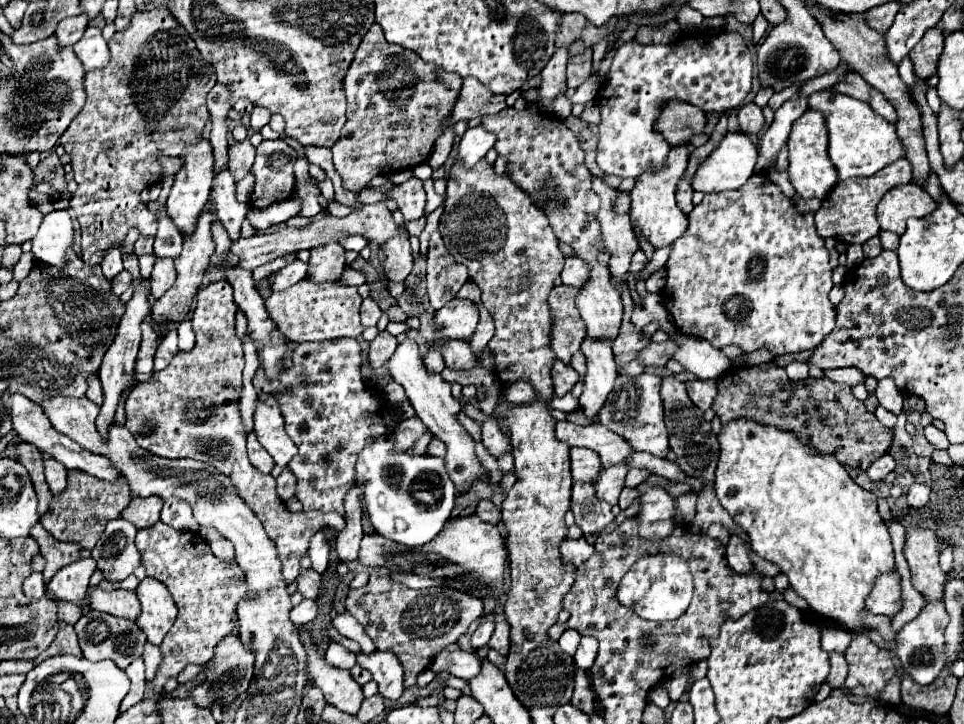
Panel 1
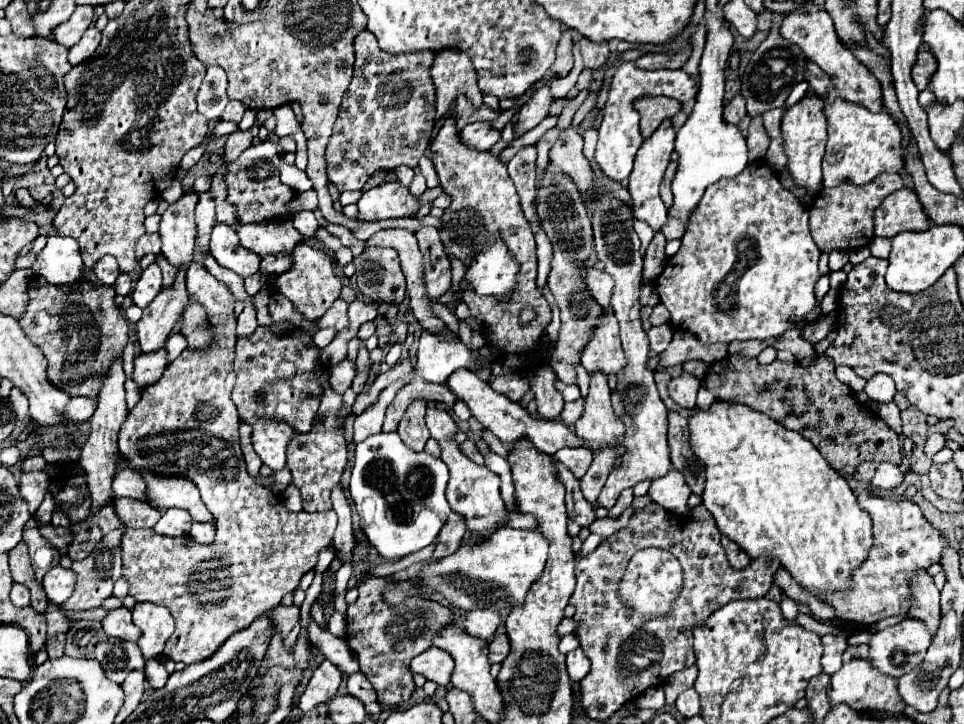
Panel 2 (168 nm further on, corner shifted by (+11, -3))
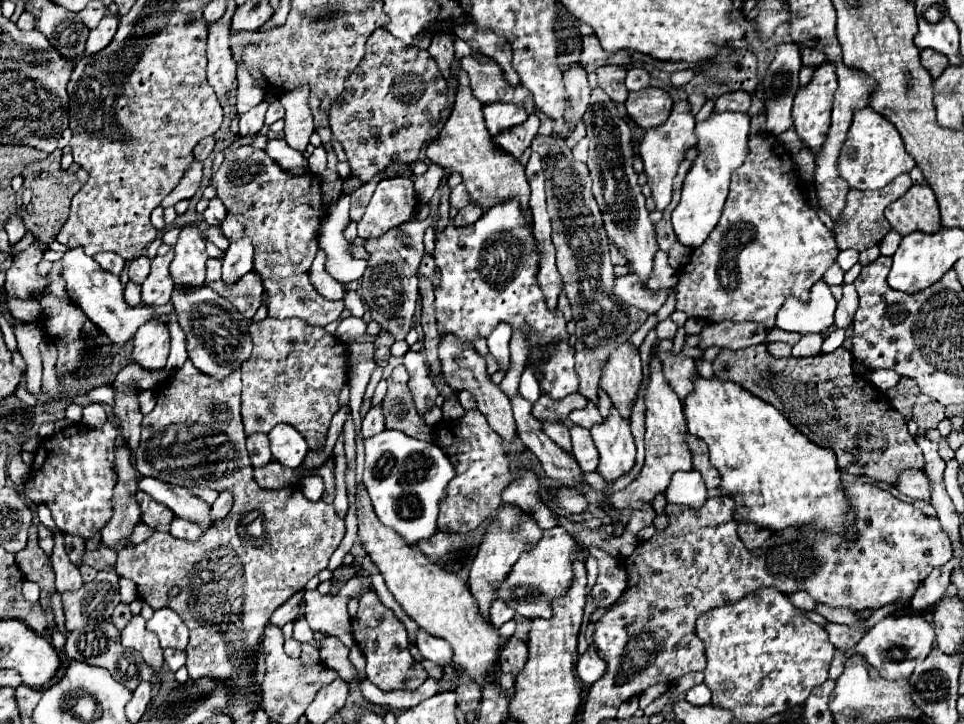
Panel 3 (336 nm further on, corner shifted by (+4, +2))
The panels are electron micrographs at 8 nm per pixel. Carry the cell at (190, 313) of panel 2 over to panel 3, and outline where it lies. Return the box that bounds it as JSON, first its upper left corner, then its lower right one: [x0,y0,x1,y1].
[171,287,253,381]

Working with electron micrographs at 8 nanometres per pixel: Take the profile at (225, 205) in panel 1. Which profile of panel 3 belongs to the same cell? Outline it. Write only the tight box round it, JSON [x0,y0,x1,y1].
[223,237,253,285]

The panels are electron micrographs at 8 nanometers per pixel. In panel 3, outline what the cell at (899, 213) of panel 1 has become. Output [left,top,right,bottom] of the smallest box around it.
[885,183,941,235]

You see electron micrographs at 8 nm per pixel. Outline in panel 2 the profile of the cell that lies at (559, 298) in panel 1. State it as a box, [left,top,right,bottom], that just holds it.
[538,166,602,384]

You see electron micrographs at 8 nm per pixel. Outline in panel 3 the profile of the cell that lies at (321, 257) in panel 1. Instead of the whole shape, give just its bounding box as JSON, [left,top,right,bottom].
[211,145,345,327]

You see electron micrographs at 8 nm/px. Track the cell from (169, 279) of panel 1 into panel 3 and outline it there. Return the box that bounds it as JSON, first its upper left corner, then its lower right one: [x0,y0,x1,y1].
[141,249,173,305]

